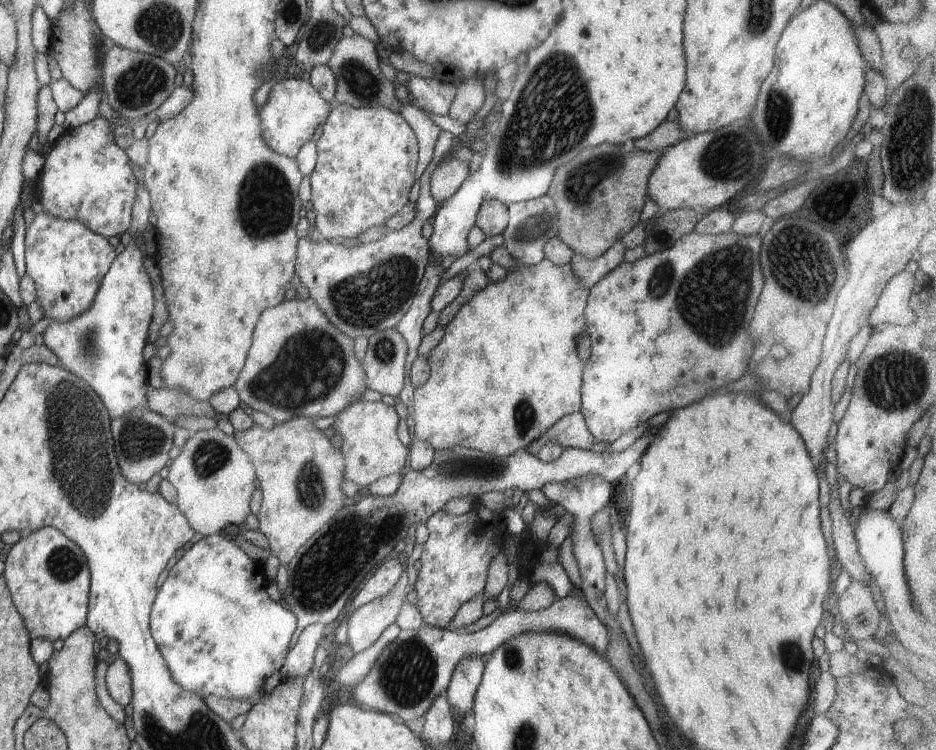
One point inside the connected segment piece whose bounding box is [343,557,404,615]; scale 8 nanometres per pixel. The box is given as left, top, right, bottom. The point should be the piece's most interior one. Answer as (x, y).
(388, 573)

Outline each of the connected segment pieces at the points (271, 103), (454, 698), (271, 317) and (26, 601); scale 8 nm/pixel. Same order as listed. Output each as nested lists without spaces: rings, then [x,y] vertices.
[[[296,78],[280,80],[280,82],[273,85],[267,103],[259,110],[263,140],[277,154],[295,158],[302,146],[317,136],[320,127],[326,123],[331,111],[331,104],[324,100],[308,81],[296,80]]]
[[[469,655],[457,665],[446,690],[448,703],[456,713],[464,716],[473,708],[474,698],[484,670],[485,663],[482,658]]]
[[[311,297],[308,300],[284,300],[280,305],[261,313],[245,366],[234,386],[242,402],[272,416],[276,423],[295,417],[317,419],[340,414],[347,405],[360,400],[361,393],[368,387],[364,368],[356,358],[354,346],[355,340],[332,326]]]
[[[43,527],[24,537],[10,550],[3,576],[18,613],[25,620],[32,638],[46,638],[52,642],[65,640],[87,622],[91,573],[84,552],[62,532]]]

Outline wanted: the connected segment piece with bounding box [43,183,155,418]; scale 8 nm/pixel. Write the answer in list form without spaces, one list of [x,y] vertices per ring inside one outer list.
[[[138,183],[131,215],[130,231],[134,242],[116,256],[88,310],[65,322],[52,321],[43,334],[45,346],[58,358],[58,366],[90,384],[112,418],[126,416],[135,409],[148,410],[147,393],[151,386],[143,350],[147,345],[155,300],[150,276],[144,267],[144,252],[138,248],[135,238],[144,236],[150,214],[150,194],[145,184]]]

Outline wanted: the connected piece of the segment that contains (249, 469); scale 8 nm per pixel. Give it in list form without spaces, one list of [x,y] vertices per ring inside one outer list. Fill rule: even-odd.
[[[219,427],[191,434],[180,456],[168,464],[170,473],[167,480],[176,488],[177,508],[182,512],[190,527],[196,532],[208,537],[215,533],[223,533],[229,525],[244,528],[245,521],[251,514],[251,499],[257,488],[255,465],[249,455],[238,447],[234,435],[224,433]]]

